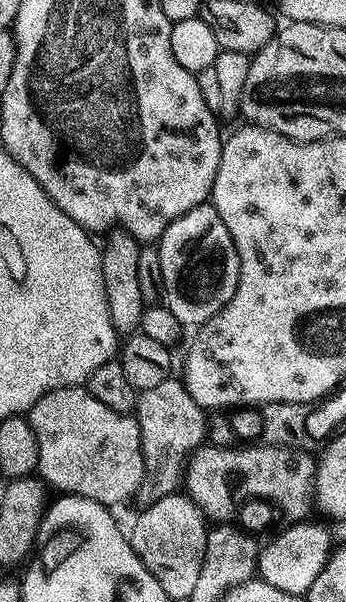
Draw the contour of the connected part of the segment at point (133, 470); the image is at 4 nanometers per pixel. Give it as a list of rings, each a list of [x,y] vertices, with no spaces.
[[[72,386],[46,392],[26,417],[37,438],[38,475],[52,489],[97,500],[104,506],[134,497],[143,481],[143,451],[134,415],[109,410],[86,387]]]

